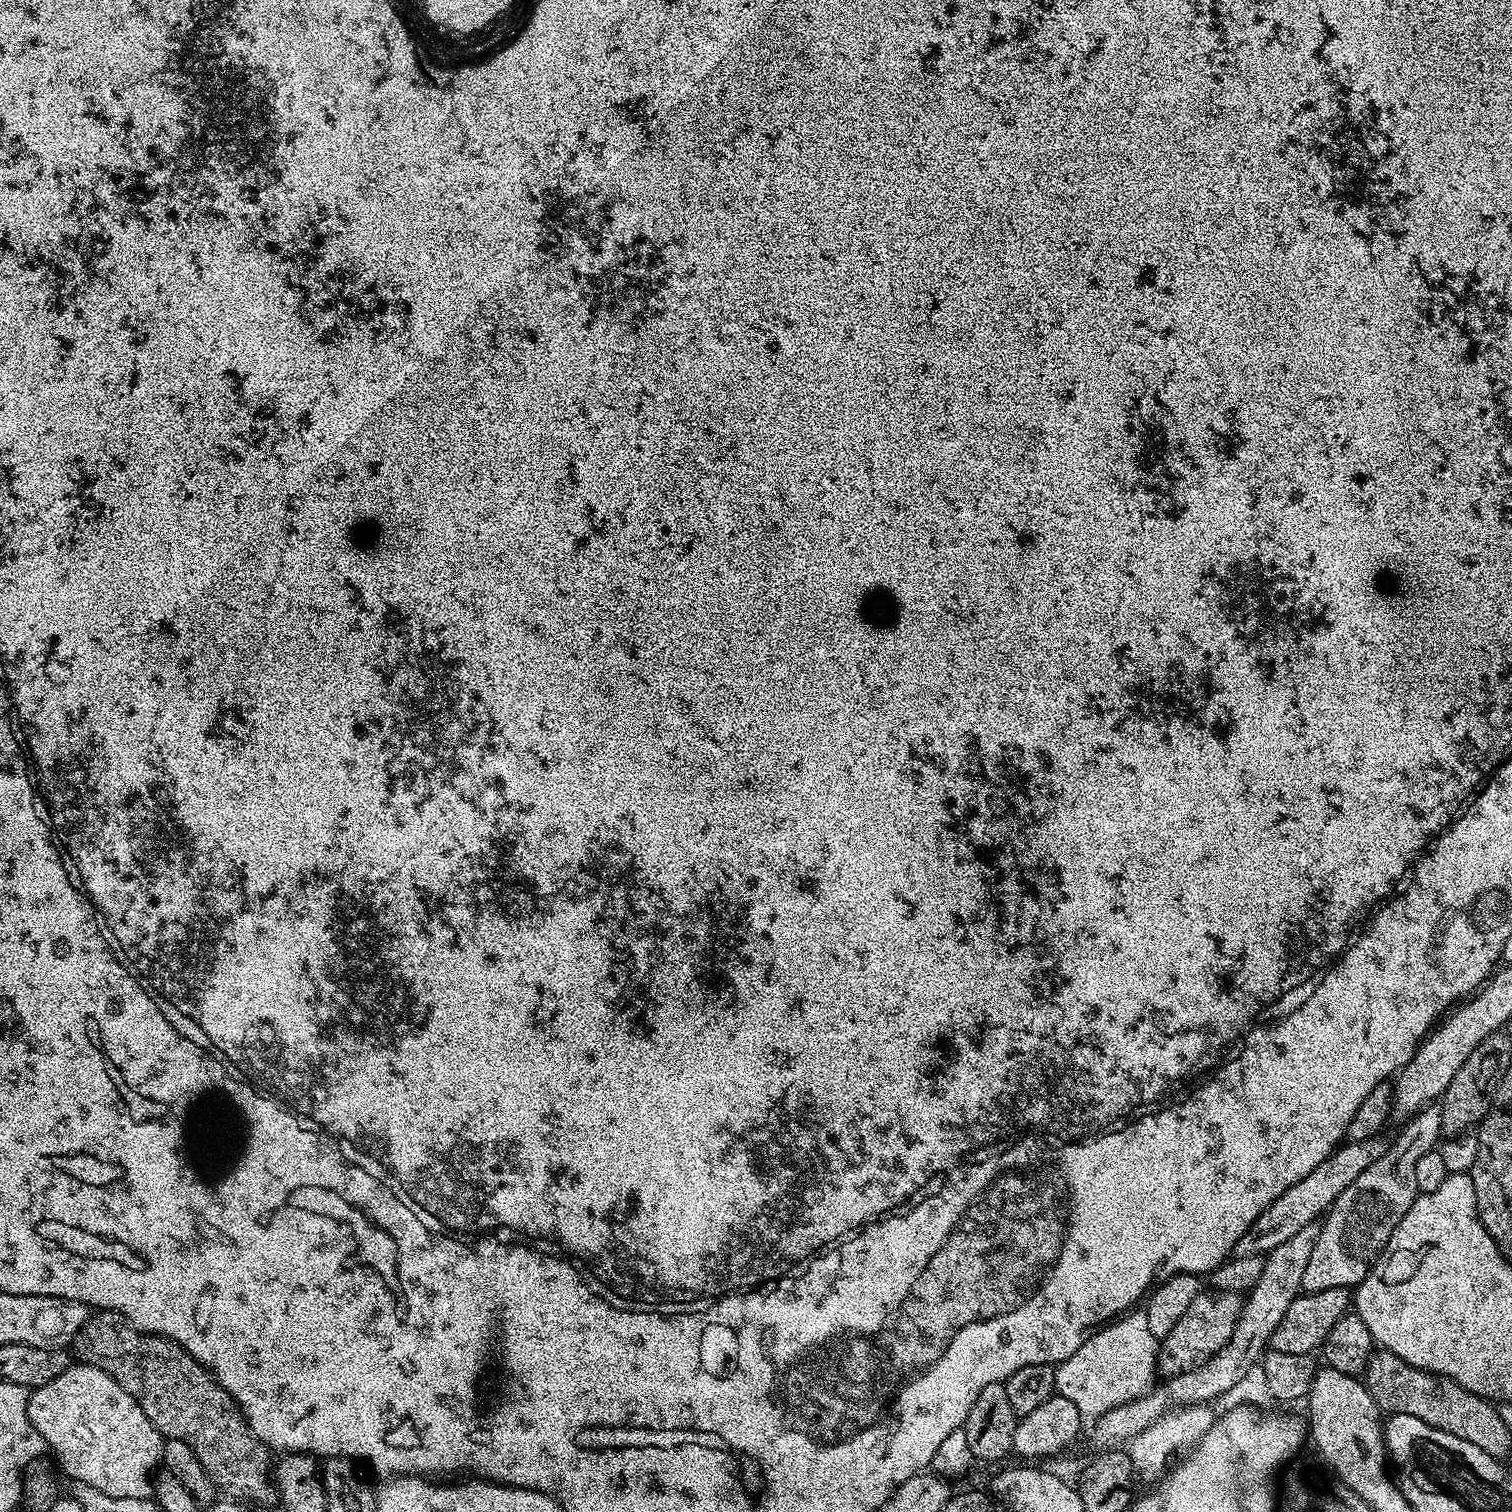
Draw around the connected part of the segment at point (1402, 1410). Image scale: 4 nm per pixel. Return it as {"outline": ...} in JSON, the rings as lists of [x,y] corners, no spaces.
{"outline":[[[1383,1350],[1373,1351],[1368,1365],[1364,1367],[1362,1379],[1370,1398],[1374,1398],[1381,1413],[1394,1416],[1410,1414],[1410,1418],[1418,1418],[1426,1422],[1426,1426],[1446,1430],[1446,1434],[1454,1434],[1454,1438],[1462,1438],[1486,1454],[1497,1458],[1504,1458],[1507,1454],[1510,1429],[1501,1411],[1484,1397],[1475,1396],[1470,1390],[1458,1386],[1458,1382],[1445,1376],[1435,1376],[1432,1372],[1424,1372],[1410,1366],[1392,1352]]]}

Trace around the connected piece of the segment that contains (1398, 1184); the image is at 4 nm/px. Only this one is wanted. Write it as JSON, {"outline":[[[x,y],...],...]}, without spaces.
{"outline":[[[1436,1106],[1421,1108],[1405,1124],[1408,1125],[1397,1134],[1396,1141],[1393,1139],[1389,1143],[1386,1154],[1382,1154],[1378,1162],[1366,1166],[1366,1170],[1342,1190],[1323,1217],[1318,1242],[1314,1242],[1306,1274],[1302,1274],[1304,1292],[1351,1289],[1364,1281],[1390,1234],[1394,1234],[1406,1210],[1410,1210],[1418,1195],[1418,1182],[1414,1179],[1418,1158],[1433,1151],[1442,1136],[1440,1109]]]}

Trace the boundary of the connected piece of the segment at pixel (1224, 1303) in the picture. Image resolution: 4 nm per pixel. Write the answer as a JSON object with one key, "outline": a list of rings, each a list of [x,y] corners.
{"outline":[[[1201,1291],[1178,1319],[1178,1324],[1159,1341],[1159,1375],[1171,1378],[1186,1374],[1190,1370],[1200,1368],[1211,1356],[1218,1354],[1218,1350],[1222,1350],[1222,1346],[1230,1342],[1242,1309],[1244,1300],[1239,1292]]]}

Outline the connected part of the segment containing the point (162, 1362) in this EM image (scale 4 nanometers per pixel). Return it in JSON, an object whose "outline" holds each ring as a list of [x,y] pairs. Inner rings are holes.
{"outline":[[[96,1310],[89,1315],[70,1348],[74,1356],[76,1351],[79,1363],[110,1374],[126,1394],[134,1397],[165,1440],[186,1442],[198,1454],[202,1470],[210,1474],[225,1497],[253,1505],[277,1499],[270,1471],[273,1453],[250,1430],[234,1398],[181,1344],[140,1332],[120,1312]]]}

